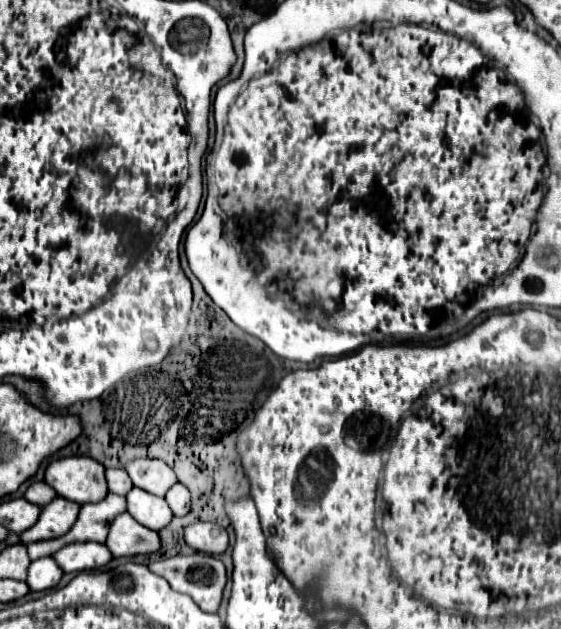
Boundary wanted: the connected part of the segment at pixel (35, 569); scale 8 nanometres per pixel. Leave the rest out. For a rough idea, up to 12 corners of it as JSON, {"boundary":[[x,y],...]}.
{"boundary":[[51,557],[31,563],[27,585],[33,591],[57,587],[63,569]]}

